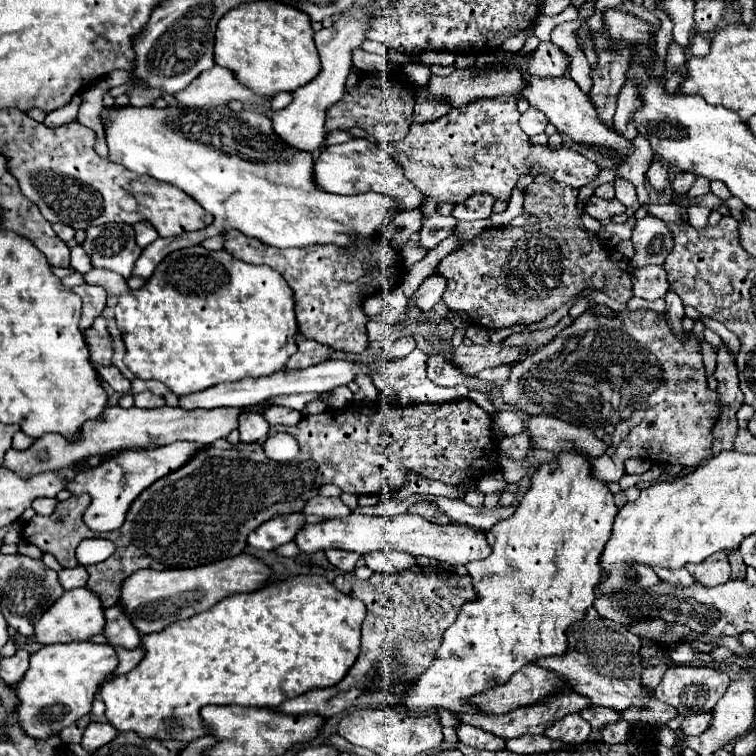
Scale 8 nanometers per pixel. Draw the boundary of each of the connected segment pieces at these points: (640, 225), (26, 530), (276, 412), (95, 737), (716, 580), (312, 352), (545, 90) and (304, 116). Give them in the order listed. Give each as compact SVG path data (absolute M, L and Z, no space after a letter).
M645 215L643 219L639 219L635 223L631 241L633 241L633 247L635 247L635 255L631 259L633 267L663 265L665 257L673 249L671 231L655 215Z
M73 495L67 501L57 503L55 511L51 515L35 515L31 521L27 521L23 525L23 539L35 547L39 547L43 553L51 553L55 555L55 559L59 561L59 565L63 569L73 569L77 567L77 559L75 559L75 549L81 543L81 539L85 537L99 537L95 531L89 531L89 527L83 523L83 513L87 509L87 497L83 495Z
M269 405L267 409L263 409L261 413L271 425L295 425L303 415L295 409L289 407L277 407L277 405Z
M89 723L89 727L83 733L81 747L93 753L95 749L107 745L117 735L117 729L111 723Z
M723 551L707 557L701 563L685 565L685 569L697 579L697 583L709 585L709 587L725 583L729 579L729 573L731 573L731 567L729 567L729 561L727 561L727 553L723 553Z
M299 331L297 337L297 353L287 361L285 369L307 369L307 365L317 365L317 361L327 361L333 353L329 345L319 345L315 339L303 337Z
M527 75L527 87L521 91L521 95L527 97L527 101L541 109L549 123L553 123L559 133L565 133L571 141L585 145L587 149L593 147L607 147L611 151L617 151L621 155L621 159L625 159L629 155L629 151L633 149L633 143L629 139L625 139L613 125L607 125L605 121L601 121L597 117L597 107L591 101L591 97L587 93L583 93L579 89L579 85L571 79L571 77L533 77Z
M369 5L367 9L361 9L359 13L347 13L339 17L333 23L333 27L321 29L315 33L315 45L321 57L321 73L307 85L293 91L293 101L289 107L275 111L271 115L273 129L285 145L299 151L307 151L307 153L315 153L323 149L323 143L327 137L325 121L327 121L329 105L337 105L337 101L341 101L345 95L345 79L353 67L351 57L353 57L353 51L359 49L363 41L367 39L365 33L367 29L371 29L371 17L373 17L373 7Z

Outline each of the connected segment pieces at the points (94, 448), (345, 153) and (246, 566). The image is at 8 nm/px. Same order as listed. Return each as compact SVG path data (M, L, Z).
M109 407L101 415L101 419L87 421L79 429L77 437L69 441L67 437L59 433L47 433L39 437L29 449L17 451L9 449L3 457L3 467L11 469L13 473L19 473L19 477L35 477L43 471L55 471L65 469L81 459L93 457L93 455L109 455L113 451L123 449L147 449L147 445L163 447L175 441L191 441L199 445L209 445L215 439L227 437L231 429L237 427L237 415L241 409L193 409L185 411L181 407L161 407L161 409L123 409L123 407Z
M351 139L347 143L329 145L323 149L313 167L313 181L319 189L329 193L383 193L389 201L395 203L397 213L417 209L425 199L425 195L403 175L403 169L377 143L369 139Z
M237 555L229 559L221 559L209 565L201 565L195 569L139 569L139 573L131 573L127 581L121 585L119 605L125 609L125 615L131 619L139 633L155 633L165 629L167 625L193 617L211 609L215 603L233 593L249 593L261 589L271 579L271 571L259 559L251 555Z

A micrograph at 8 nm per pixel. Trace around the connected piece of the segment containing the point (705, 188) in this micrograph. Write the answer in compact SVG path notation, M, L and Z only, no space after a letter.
M697 177L693 187L687 191L689 197L699 197L699 195L705 195L709 193L709 181L705 181L705 177Z

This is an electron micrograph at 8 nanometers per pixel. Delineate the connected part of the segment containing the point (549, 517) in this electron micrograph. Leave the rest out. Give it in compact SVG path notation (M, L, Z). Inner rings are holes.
M559 453L555 461L541 463L531 473L531 485L515 513L487 531L491 555L467 565L477 599L461 607L457 621L445 631L433 663L411 687L407 687L395 709L413 715L425 715L437 707L449 709L451 713L475 713L475 707L467 703L467 697L507 683L517 669L539 657L563 655L567 649L565 629L583 619L587 607L595 601L595 587L601 581L599 557L613 533L617 511L613 493L605 481L593 477L591 459L583 457L583 453Z

